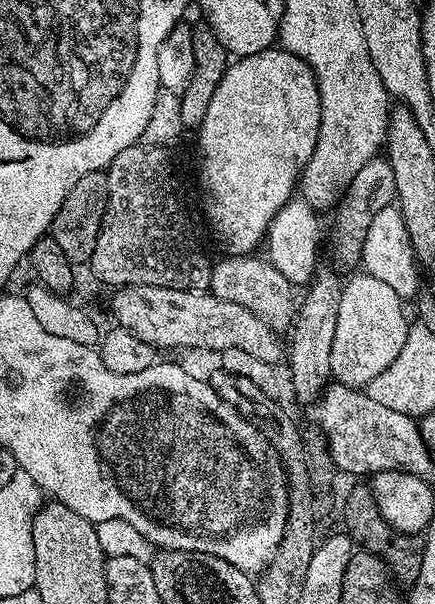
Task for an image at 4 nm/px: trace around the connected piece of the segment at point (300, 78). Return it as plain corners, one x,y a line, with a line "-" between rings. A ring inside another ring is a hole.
280,47
264,49
255,55
236,58
225,68
195,137
197,153
201,156
201,189
205,192
203,217
213,224
218,239
229,248
230,254
252,254
256,250
253,248
266,240
272,220
294,196
301,173
315,151
320,122
317,80
309,64
294,53

